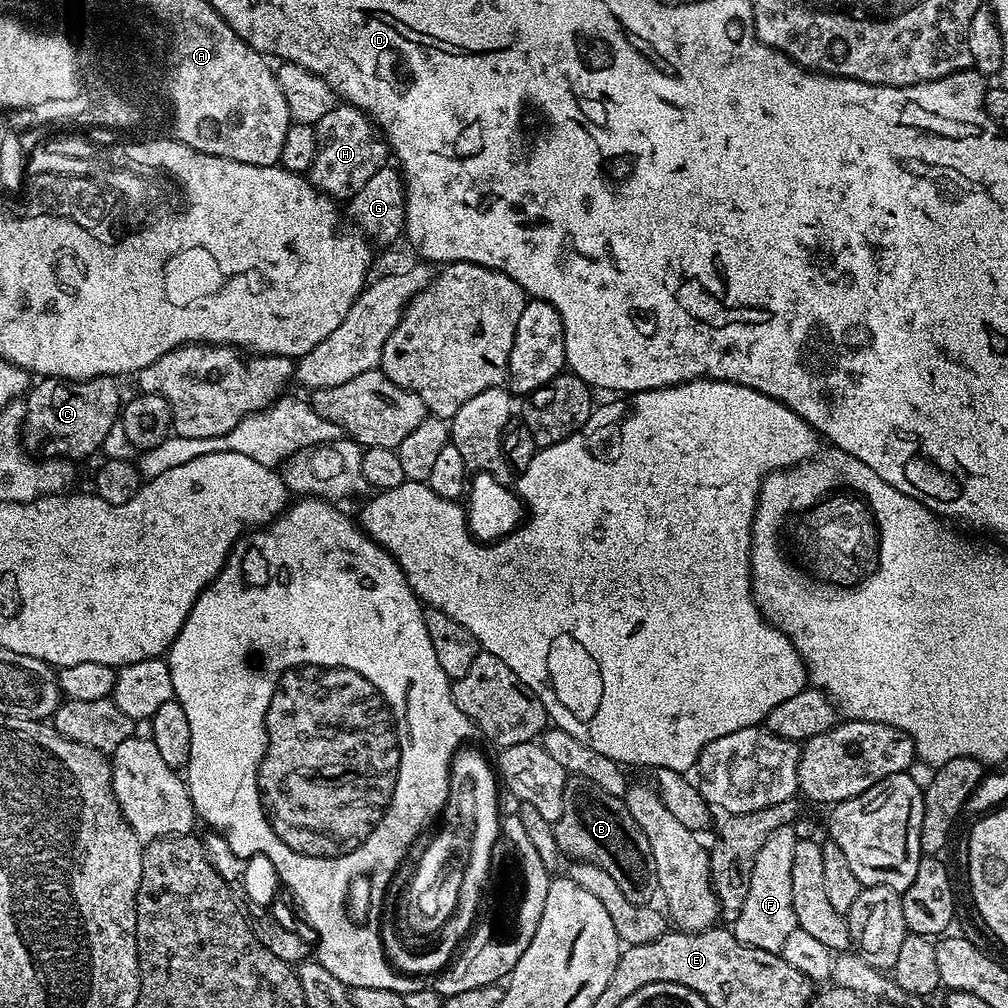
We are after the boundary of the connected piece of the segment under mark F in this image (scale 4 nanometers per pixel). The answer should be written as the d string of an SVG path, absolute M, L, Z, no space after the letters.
M781 822L766 838L766 842L762 842L762 850L758 850L758 858L754 858L754 870L750 870L750 890L746 894L746 903L742 905L742 914L738 914L738 918L734 921L734 931L738 942L749 944L758 950L779 952L781 946L786 942L786 938L790 938L792 931L797 928L790 879L796 841L797 836L793 825Z

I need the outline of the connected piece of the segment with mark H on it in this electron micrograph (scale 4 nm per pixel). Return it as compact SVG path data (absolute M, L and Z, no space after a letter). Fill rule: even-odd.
M347 102L337 103L330 114L324 115L314 126L318 138L318 154L314 154L310 179L317 192L331 196L337 202L352 199L378 170L389 163L390 149L379 128L362 110Z

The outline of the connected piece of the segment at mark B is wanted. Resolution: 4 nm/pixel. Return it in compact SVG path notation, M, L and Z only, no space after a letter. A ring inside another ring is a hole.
M569 776L564 791L562 818L558 818L554 827L560 851L569 861L581 860L602 866L602 870L618 882L622 894L626 894L632 904L648 904L651 896L657 895L658 874L654 854L650 854L650 842L638 822L634 822L621 797L606 794L606 790L594 786L594 782L586 778Z

